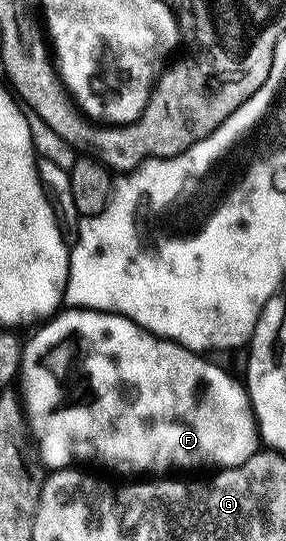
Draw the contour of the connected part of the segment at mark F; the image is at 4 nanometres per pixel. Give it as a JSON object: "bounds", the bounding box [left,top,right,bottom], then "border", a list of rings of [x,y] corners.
{"bounds":[19,307,259,477],"border":[[[71,307],[68,309],[62,309],[53,316],[52,319],[42,322],[40,326],[36,328],[37,331],[30,339],[24,342],[21,349],[21,369],[19,372],[19,381],[23,383],[22,392],[25,396],[26,414],[30,421],[30,430],[33,433],[33,438],[37,444],[38,452],[41,456],[41,462],[46,468],[60,469],[68,467],[74,463],[77,465],[89,465],[85,463],[94,463],[97,467],[106,467],[109,471],[114,471],[117,475],[125,475],[121,477],[165,477],[170,473],[185,473],[181,471],[189,471],[192,467],[213,467],[209,469],[224,469],[226,467],[238,467],[243,465],[243,461],[247,461],[255,454],[259,449],[259,436],[257,434],[257,418],[253,416],[253,406],[249,403],[249,392],[245,389],[245,384],[240,378],[237,379],[233,375],[228,375],[223,368],[217,363],[212,363],[212,358],[206,357],[204,354],[187,349],[183,345],[179,345],[175,341],[170,339],[160,339],[158,335],[153,335],[147,329],[143,329],[139,325],[135,325],[135,321],[131,321],[127,317],[122,315],[116,315],[110,311],[88,311],[82,307]]]}

